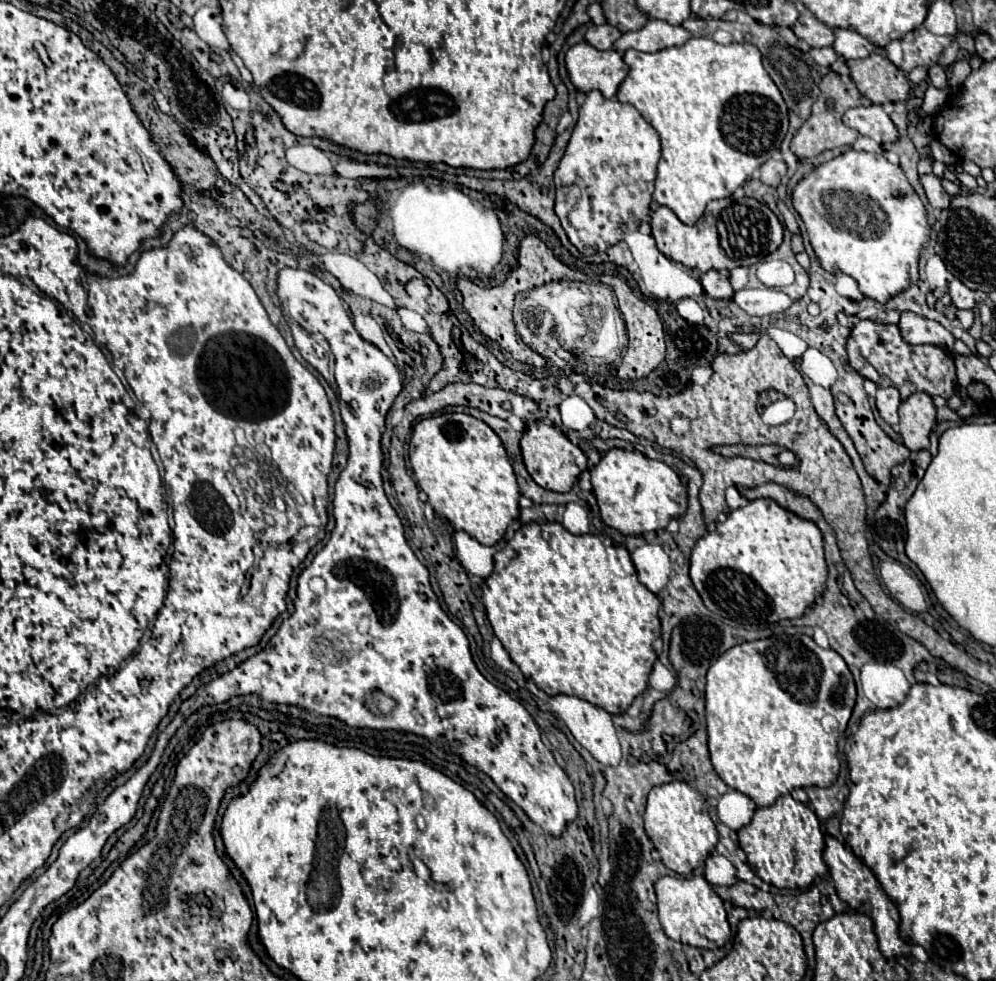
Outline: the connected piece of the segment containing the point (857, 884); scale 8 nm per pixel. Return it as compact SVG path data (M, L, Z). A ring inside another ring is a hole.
M827 836L825 840L825 852L823 852L823 860L829 866L829 874L833 878L833 884L837 888L837 894L841 900L845 900L853 910L869 916L875 924L875 934L879 938L879 950L885 958L895 958L895 956L911 956L911 948L907 942L901 940L899 936L899 910L893 904L893 900L885 894L885 890L881 890L881 884L877 882L875 874L869 870L869 866L865 866L845 844L837 842L835 838Z

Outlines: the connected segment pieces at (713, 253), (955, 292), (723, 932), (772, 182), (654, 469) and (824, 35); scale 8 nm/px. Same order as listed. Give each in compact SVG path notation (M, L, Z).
M743 196L743 198L721 198L721 200L711 200L707 204L705 214L697 220L697 224L687 226L683 224L673 210L669 210L667 206L659 206L651 218L651 234L657 242L657 248L671 260L681 262L687 268L699 270L699 272L707 272L711 268L715 270L733 270L737 266L753 266L757 262L761 262L765 256L769 256L773 250L777 250L777 246L781 246L783 242L783 224L779 222L779 218L771 212L771 208L765 202L759 202L755 198Z
M953 278L949 284L949 294L953 298L953 304L957 308L973 308L975 300L973 300L973 290L969 290L959 278Z
M661 876L655 882L655 892L657 892L659 920L669 938L673 938L675 942L695 946L695 948L705 948L705 950L723 948L729 942L731 928L727 922L723 900L703 876L691 876L691 878Z
M767 160L763 166L761 166L761 176L759 180L763 184L769 184L769 186L777 186L781 182L781 178L785 176L787 172L787 164L783 160Z
M613 448L601 456L601 462L591 470L593 494L599 504L601 518L607 526L627 536L641 536L667 528L669 520L685 514L689 498L679 474L661 460L651 460L641 452Z
M803 10L801 18L793 26L793 32L803 38L811 48L823 48L833 46L833 30L819 22L809 10Z

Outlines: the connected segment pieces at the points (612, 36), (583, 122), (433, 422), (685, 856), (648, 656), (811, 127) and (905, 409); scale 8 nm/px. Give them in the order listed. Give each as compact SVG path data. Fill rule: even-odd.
M601 24L601 26L589 26L587 34L585 34L585 40L589 44L593 44L595 48L599 50L611 50L613 44L623 36L621 30L617 30L615 26L609 26L609 24Z
M599 90L587 94L565 156L555 170L555 212L581 254L605 252L627 232L639 228L651 204L659 156L659 134L635 106L605 98Z
M441 414L417 422L409 442L409 464L435 512L485 546L501 542L509 524L519 518L521 494L503 442L469 414Z
M675 780L651 788L643 821L647 836L651 838L655 850L661 856L661 862L677 874L691 874L699 864L705 862L705 858L713 852L715 844L719 842L719 834L705 806L705 798L685 782Z
M533 522L533 524L525 524L525 526L521 526L515 532L515 536L505 544L505 548L495 554L495 570L483 582L481 592L483 592L483 606L487 608L487 618L491 622L493 634L501 640L501 644L509 652L511 660L521 668L523 676L531 678L537 684L537 688L541 688L549 696L569 694L569 696L583 698L583 700L587 700L587 702L591 702L591 704L607 710L609 714L625 714L627 708L631 706L631 702L639 694L643 694L647 690L649 676L651 676L653 664L657 660L657 652L653 650L653 642L661 636L661 620L659 620L661 600L645 584L639 582L637 570L635 570L633 560L631 560L631 556L629 556L629 552L627 552L625 546L615 544L615 546L607 548L607 546L603 546L603 542L595 534L575 536L575 534L569 534L557 522L545 522L545 524Z
M829 72L827 76L823 76L823 80L819 82L819 88L821 88L821 94L813 104L813 114L809 116L809 120L799 128L799 132L791 140L791 150L799 158L811 158L811 156L817 156L825 150L837 148L837 146L851 146L859 138L859 134L857 134L857 130L849 130L849 126L845 126L841 122L841 118L843 118L845 110L849 110L853 106L869 106L871 104L857 90L857 86L851 80L843 80L835 72Z
M925 392L911 394L899 406L901 436L903 436L903 444L909 450L929 448L929 434L937 422L935 416L937 416L937 408L933 404L933 398Z

